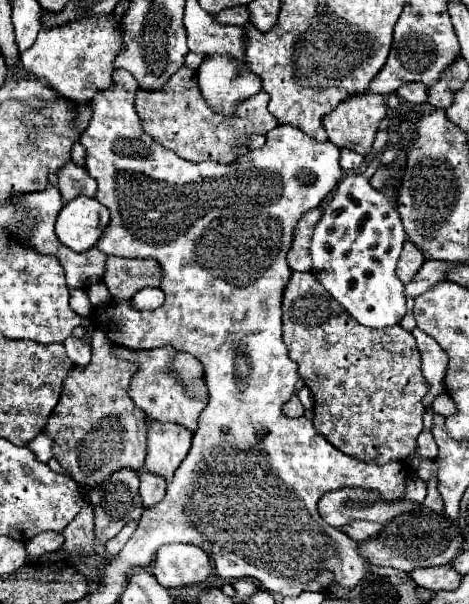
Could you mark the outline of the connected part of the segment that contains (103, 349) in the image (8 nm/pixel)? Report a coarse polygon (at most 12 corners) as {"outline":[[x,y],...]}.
{"outline":[[92,333],[44,433],[78,483],[64,545],[94,555],[88,501],[146,459],[146,417],[128,395],[136,365]]}

